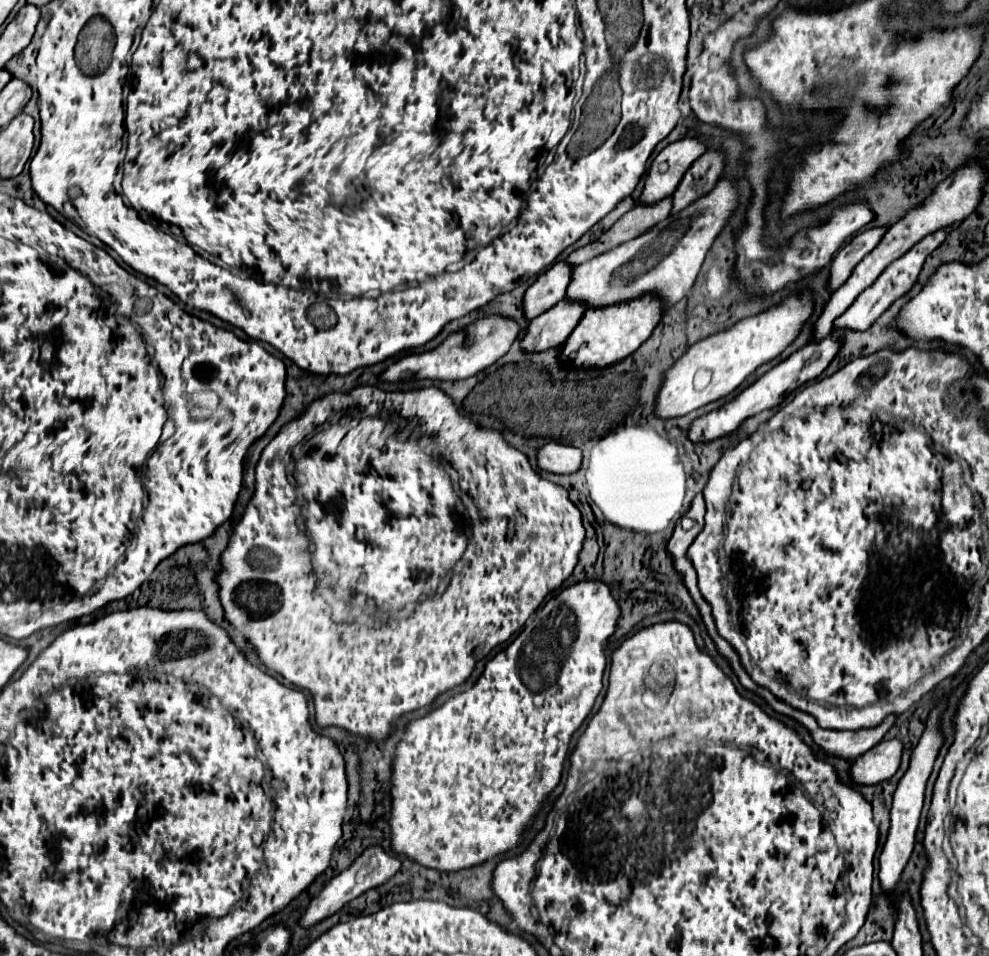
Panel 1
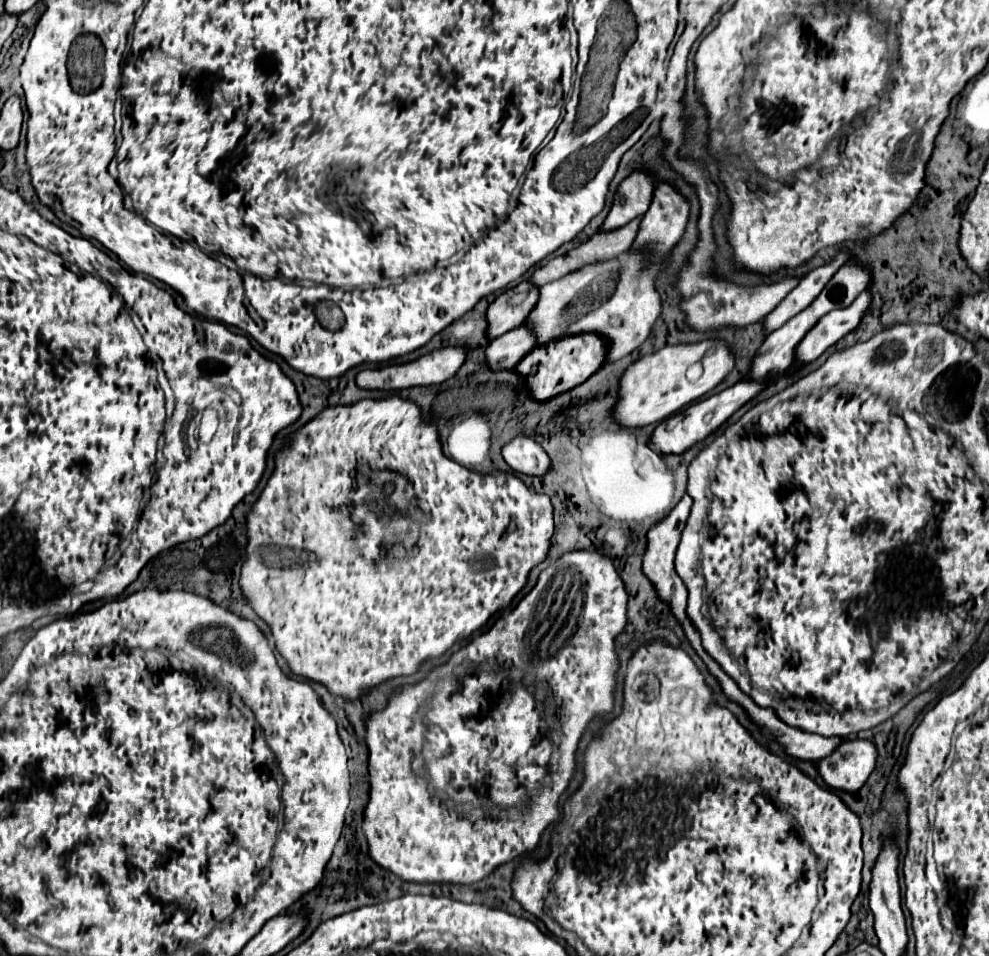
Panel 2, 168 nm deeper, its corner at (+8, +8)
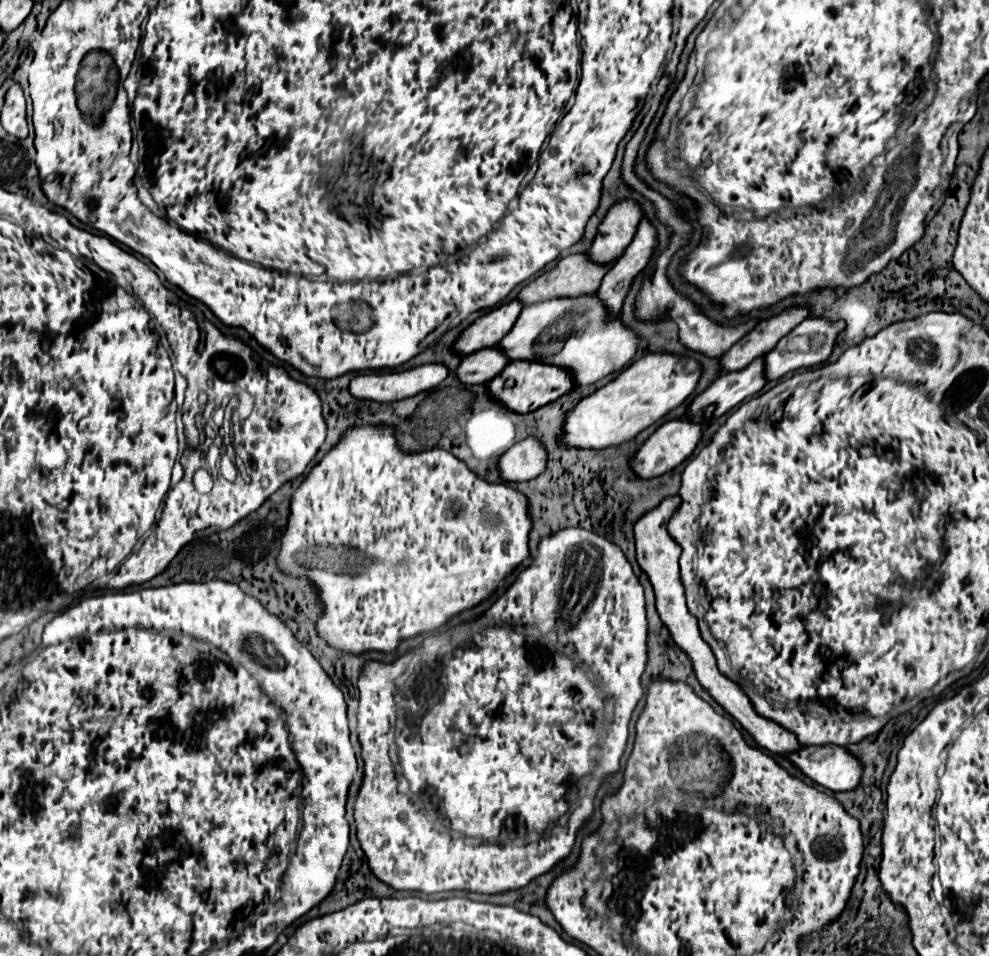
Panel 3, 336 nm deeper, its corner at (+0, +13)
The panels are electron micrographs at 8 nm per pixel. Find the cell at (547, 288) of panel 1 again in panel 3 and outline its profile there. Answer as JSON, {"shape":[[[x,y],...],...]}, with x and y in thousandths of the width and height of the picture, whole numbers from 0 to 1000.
{"shape":[[[516,314],[514,318],[510,316],[493,328],[485,331],[471,347],[467,347],[467,351],[459,360],[459,366],[469,372],[477,370],[483,364],[495,364],[504,360],[518,345],[528,322],[530,318],[526,314]]]}

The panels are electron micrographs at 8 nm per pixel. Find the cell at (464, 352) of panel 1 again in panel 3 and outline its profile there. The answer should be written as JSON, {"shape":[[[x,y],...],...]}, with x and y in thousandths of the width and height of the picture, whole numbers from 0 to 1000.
{"shape":[[[447,379],[427,381],[406,389],[374,389],[362,391],[354,400],[354,410],[366,418],[398,421],[423,412],[425,408],[435,408],[443,404],[453,393],[453,385]]]}

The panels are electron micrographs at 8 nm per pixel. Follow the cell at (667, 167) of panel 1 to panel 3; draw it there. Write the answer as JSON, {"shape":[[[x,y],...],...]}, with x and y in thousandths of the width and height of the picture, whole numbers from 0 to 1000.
{"shape":[[[639,207],[625,209],[609,230],[607,243],[599,259],[595,262],[595,268],[607,276],[627,270],[631,259],[639,253],[647,230],[649,230],[649,215],[643,209]]]}

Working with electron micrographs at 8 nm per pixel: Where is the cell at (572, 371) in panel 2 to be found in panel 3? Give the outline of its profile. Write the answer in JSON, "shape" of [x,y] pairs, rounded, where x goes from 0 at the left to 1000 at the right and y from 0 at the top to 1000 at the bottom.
{"shape":[[[520,377],[518,383],[512,383],[508,391],[504,391],[499,397],[493,400],[495,412],[510,421],[516,429],[532,433],[540,431],[546,425],[552,425],[554,421],[560,421],[562,416],[574,412],[580,406],[580,395],[578,389],[568,385],[568,383],[556,383],[556,381],[546,381],[546,379],[534,379],[534,377]]]}

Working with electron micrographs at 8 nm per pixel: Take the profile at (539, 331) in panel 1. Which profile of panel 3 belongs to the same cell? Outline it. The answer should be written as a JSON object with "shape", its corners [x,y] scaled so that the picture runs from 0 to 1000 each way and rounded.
{"shape":[[[506,362],[487,364],[483,368],[469,372],[463,385],[463,395],[471,404],[489,402],[502,395],[514,381],[516,381],[516,372]]]}

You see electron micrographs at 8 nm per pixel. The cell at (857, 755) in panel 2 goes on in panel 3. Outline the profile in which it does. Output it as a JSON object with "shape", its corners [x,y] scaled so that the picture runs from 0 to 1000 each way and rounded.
{"shape":[[[815,780],[795,791],[817,814],[841,828],[861,826],[872,816],[872,797],[851,780]]]}

